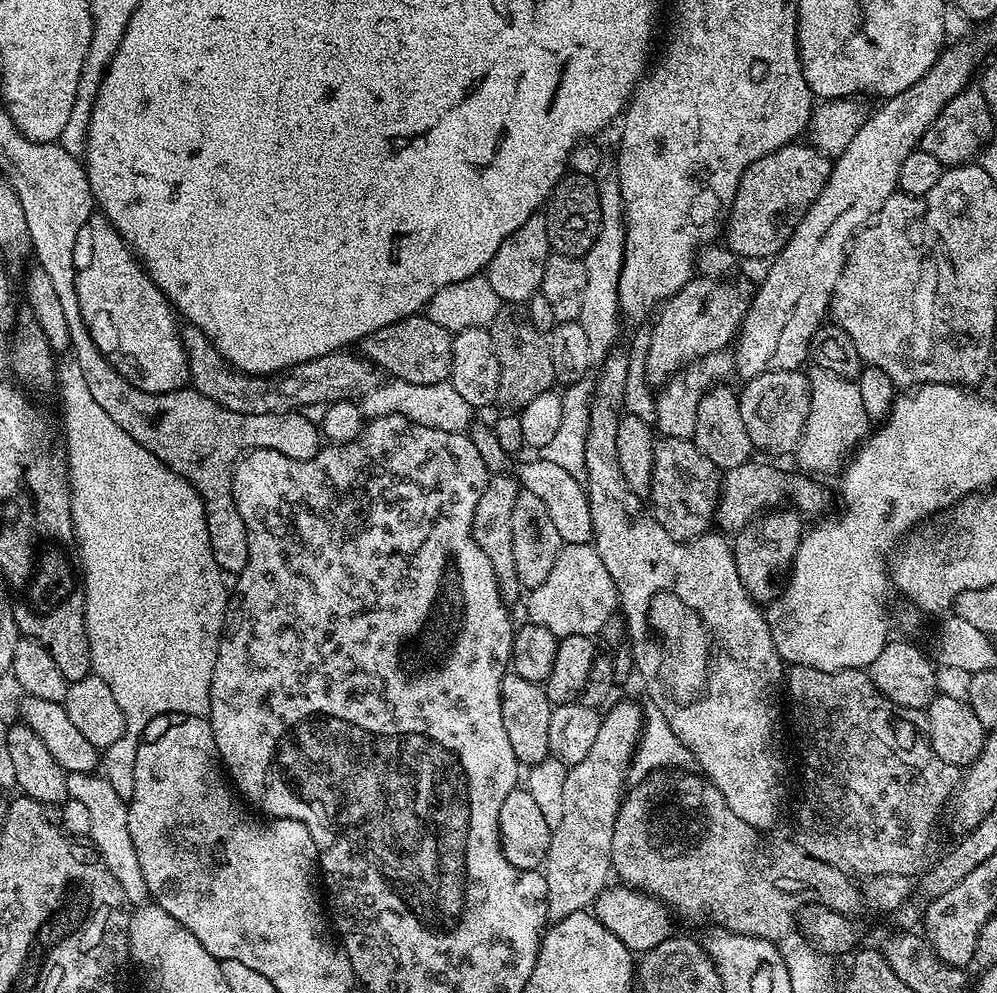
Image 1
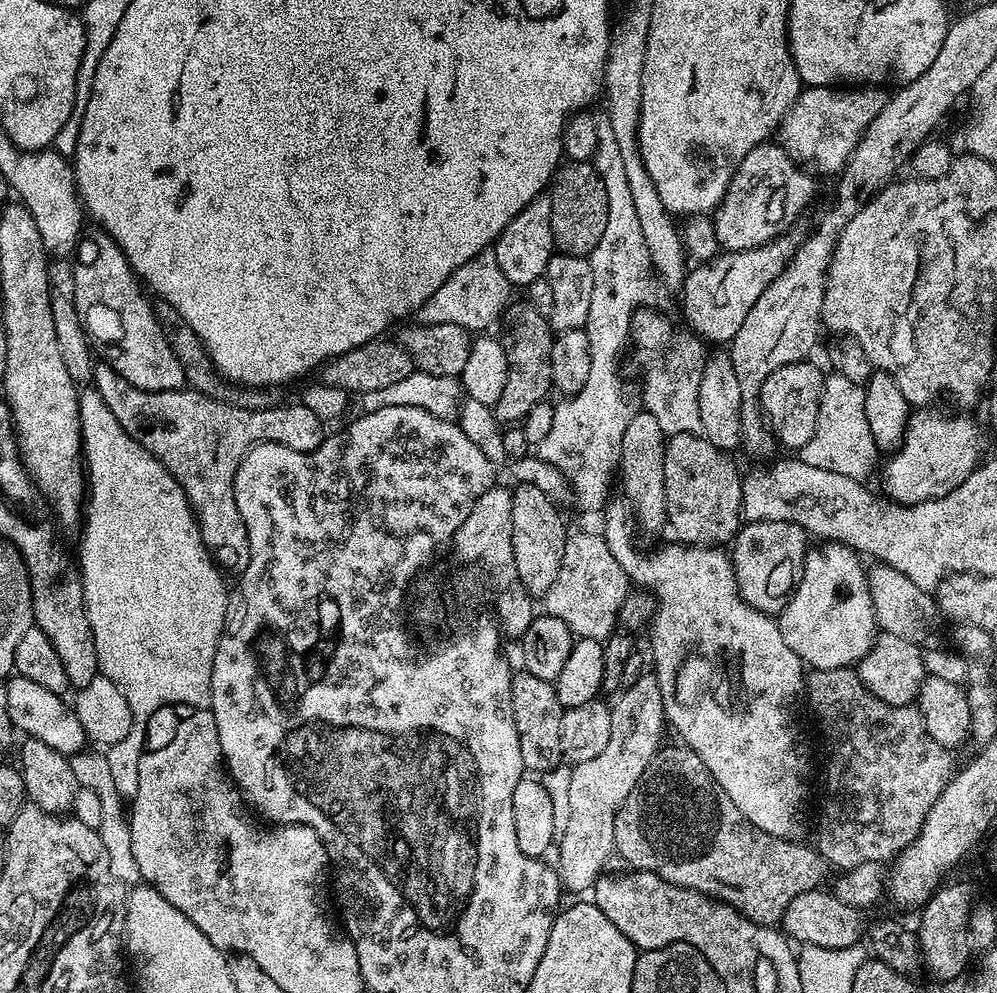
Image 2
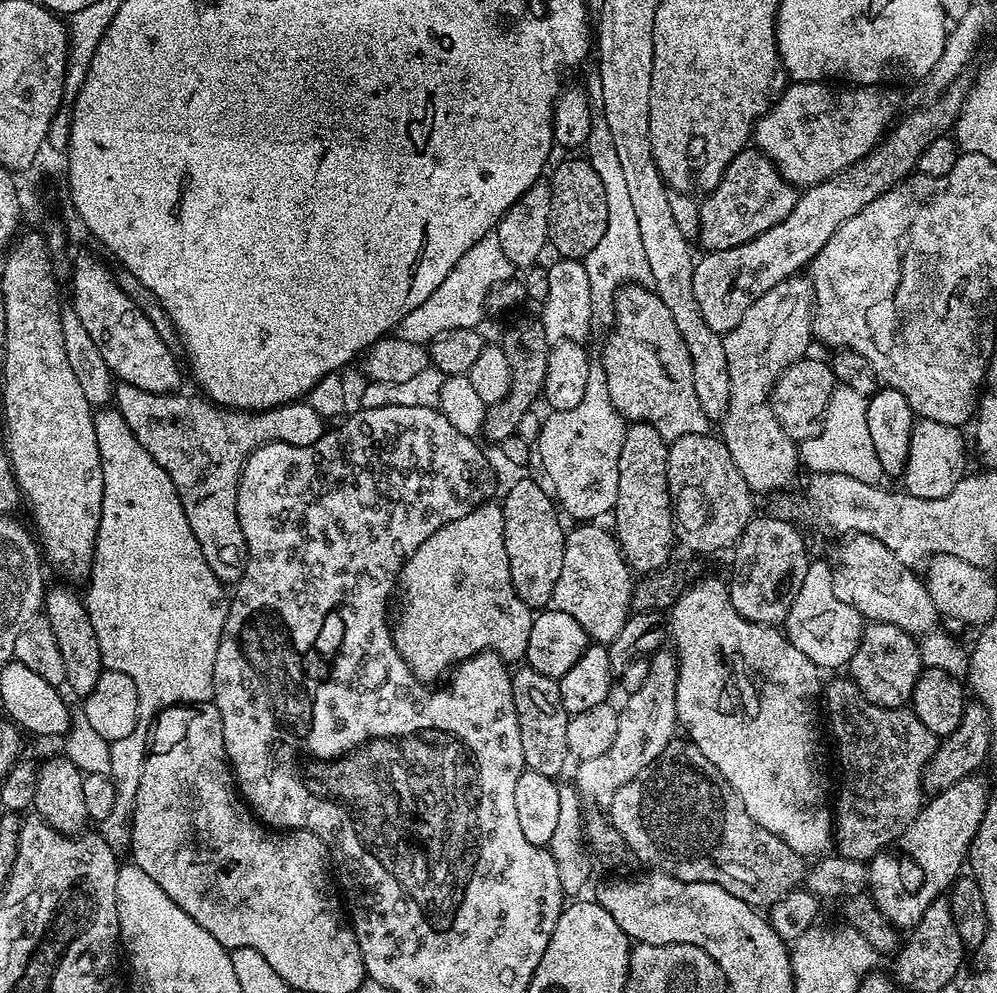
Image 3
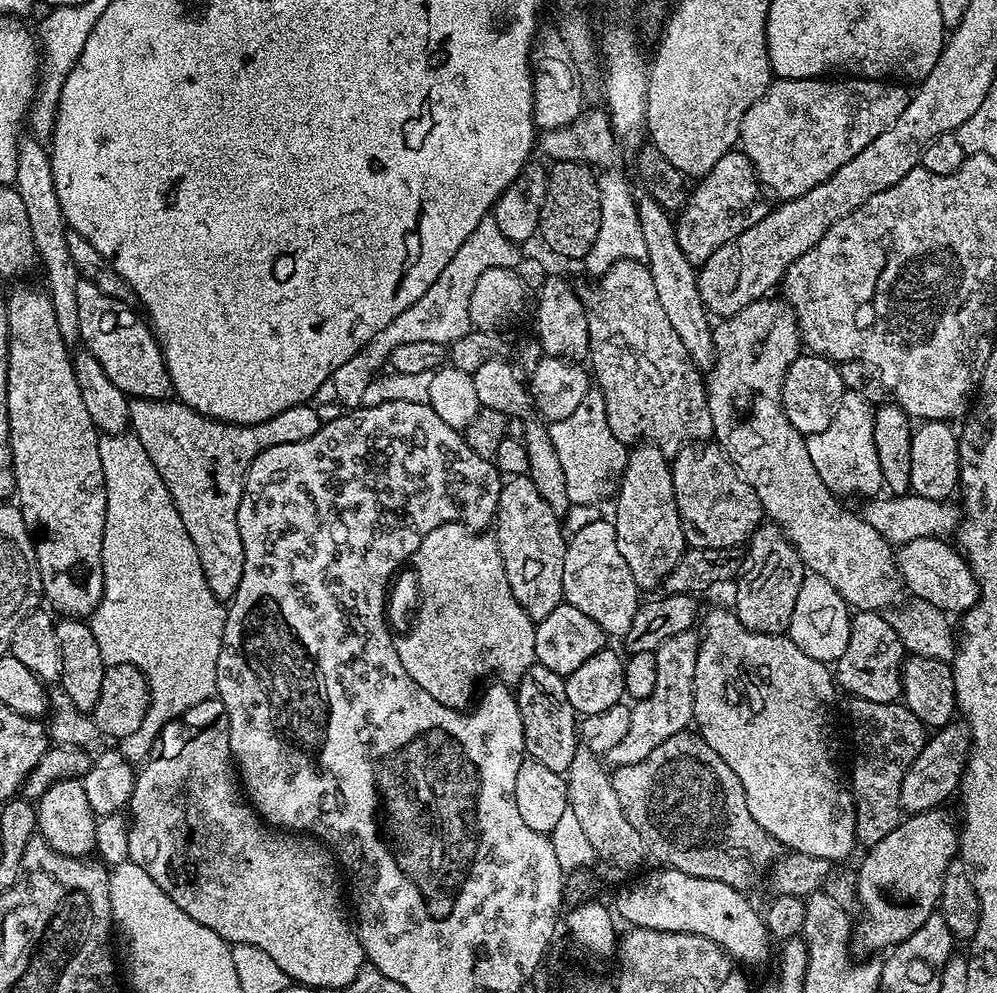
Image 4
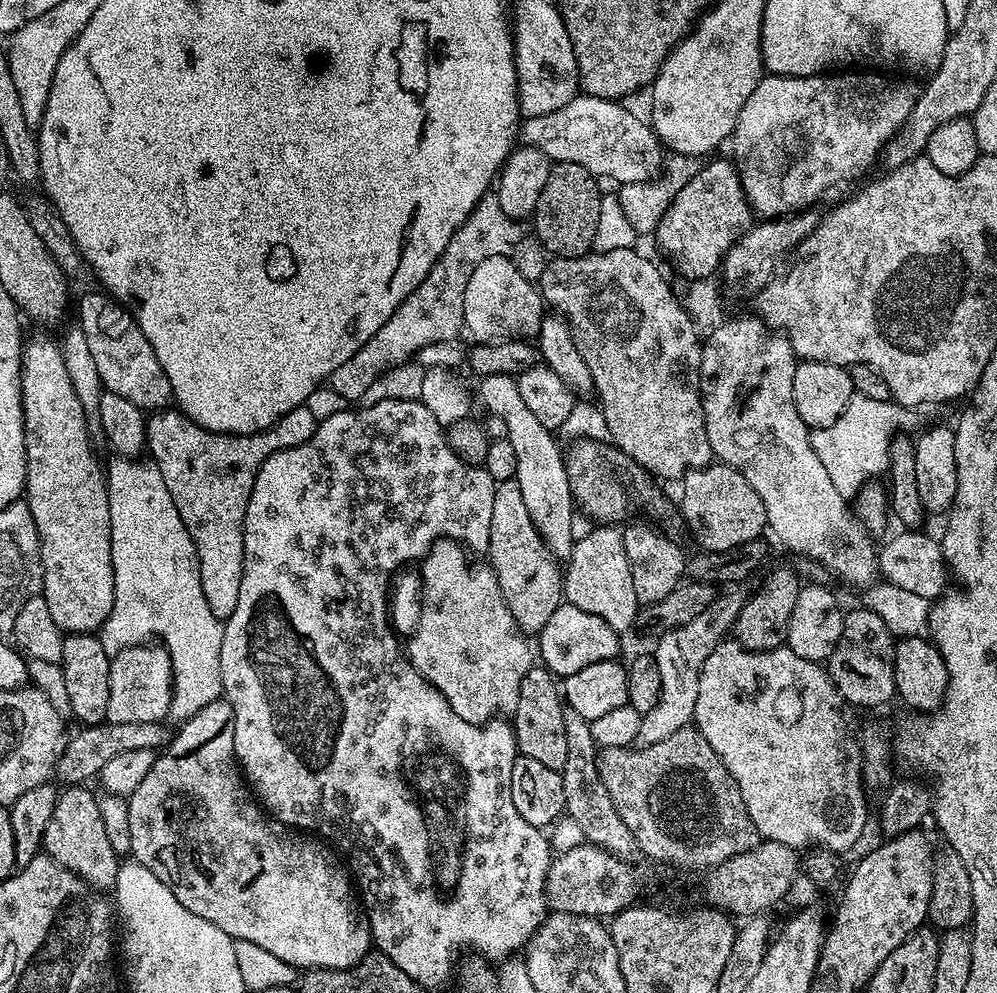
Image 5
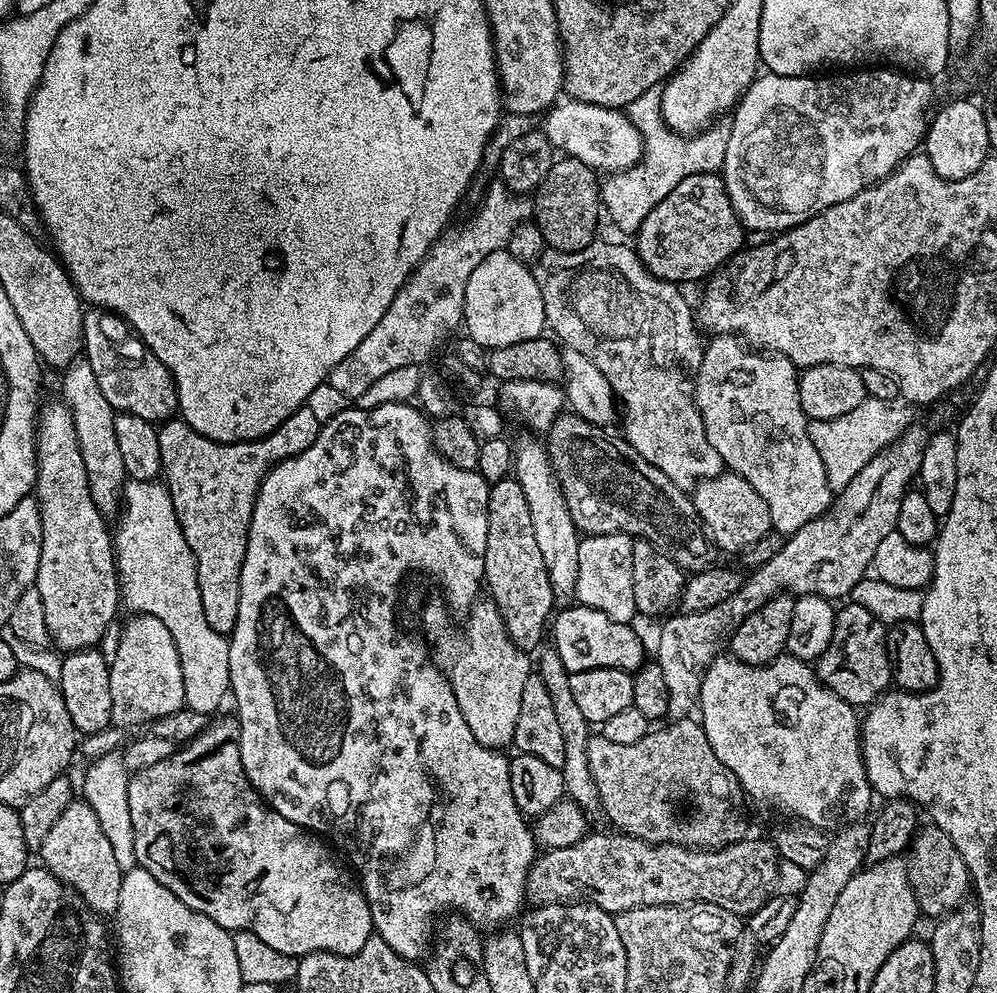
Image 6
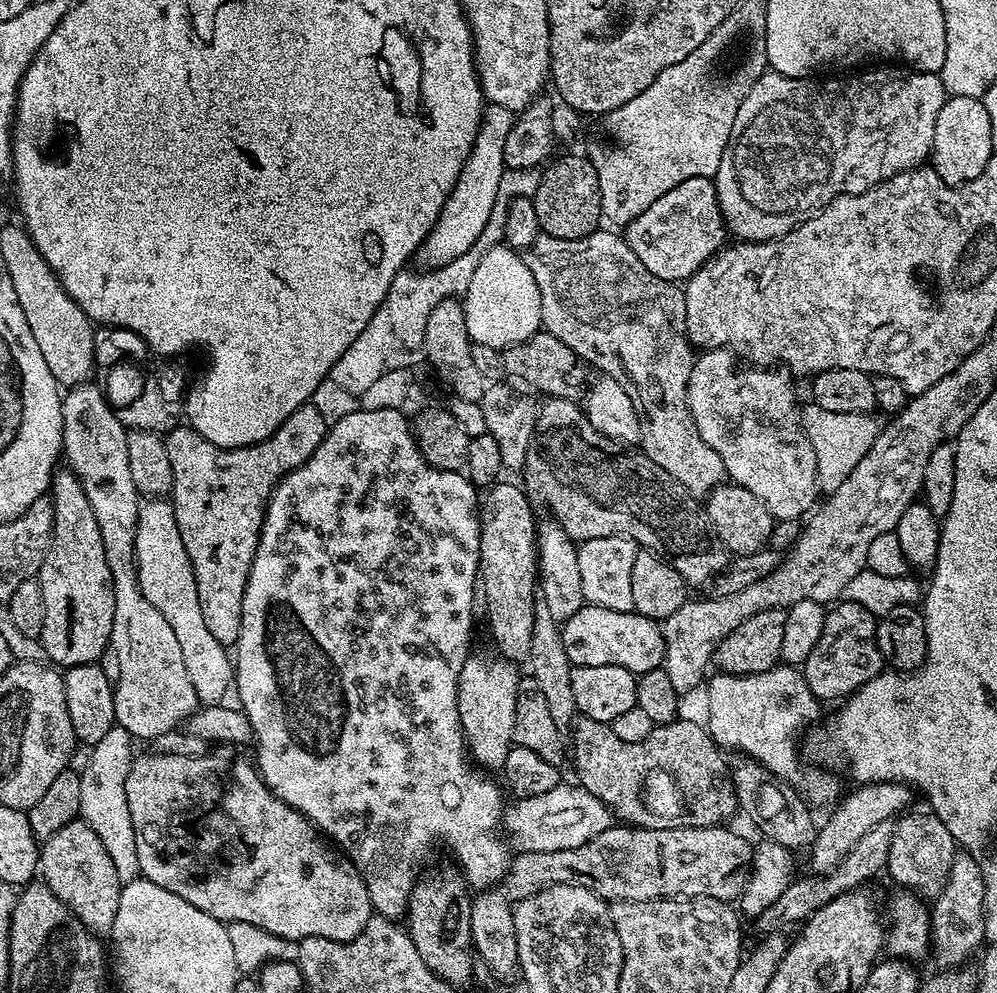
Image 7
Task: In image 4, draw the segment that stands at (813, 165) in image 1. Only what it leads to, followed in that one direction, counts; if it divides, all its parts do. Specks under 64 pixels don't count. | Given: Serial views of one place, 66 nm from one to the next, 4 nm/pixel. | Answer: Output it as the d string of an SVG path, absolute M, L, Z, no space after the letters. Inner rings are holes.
M743 150L722 154L722 158L714 162L710 171L699 177L697 184L700 185L691 189L687 204L675 221L678 246L682 246L682 252L694 266L706 263L714 250L738 238L742 230L750 230L750 226L762 222L762 218L766 218L770 211L769 197L757 179L750 158Z

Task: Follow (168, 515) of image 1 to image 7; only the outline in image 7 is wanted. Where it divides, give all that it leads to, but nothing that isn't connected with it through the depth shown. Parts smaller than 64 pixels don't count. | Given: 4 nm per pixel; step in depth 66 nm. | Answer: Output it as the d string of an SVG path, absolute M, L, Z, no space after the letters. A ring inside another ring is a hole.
M148 498L140 505L136 527L136 577L142 594L146 594L146 598L150 598L150 602L154 602L154 606L162 610L174 632L188 628L180 626L180 622L190 622L194 632L198 632L198 650L186 648L186 654L182 654L182 658L186 662L190 682L194 682L197 701L201 705L221 703L234 684L234 660L227 650L216 645L211 636L208 636L207 629L204 629L197 607L196 575L186 554L186 546L182 546L182 534L178 530L176 515L167 499Z

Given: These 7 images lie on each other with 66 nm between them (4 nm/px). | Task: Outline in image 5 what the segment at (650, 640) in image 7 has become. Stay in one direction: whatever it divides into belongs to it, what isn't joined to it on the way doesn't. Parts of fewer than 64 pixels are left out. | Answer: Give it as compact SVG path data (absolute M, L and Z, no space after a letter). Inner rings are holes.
M567 602L561 603L558 610L554 610L554 615L546 626L538 633L540 640L540 650L538 646L538 656L543 667L547 668L553 676L563 678L570 674L578 674L586 666L590 666L599 660L615 660L621 654L620 640L621 633L616 632L598 614L586 614L586 610L578 610L578 606Z

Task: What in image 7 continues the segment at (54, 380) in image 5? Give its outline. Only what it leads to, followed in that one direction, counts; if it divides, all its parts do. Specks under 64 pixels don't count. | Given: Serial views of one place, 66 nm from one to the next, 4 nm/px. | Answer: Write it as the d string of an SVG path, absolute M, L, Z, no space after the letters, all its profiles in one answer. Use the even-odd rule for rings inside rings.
M71 470L57 471L52 478L50 495L54 508L54 530L48 553L38 573L42 602L46 602L46 622L42 622L42 634L38 639L53 665L64 664L63 667L69 669L79 664L95 664L103 652L109 651L114 622L112 575L110 566L106 564L106 550L102 546L98 521L94 518L94 510L90 510L90 498L86 498L86 490L82 490L82 482L78 482L75 473Z

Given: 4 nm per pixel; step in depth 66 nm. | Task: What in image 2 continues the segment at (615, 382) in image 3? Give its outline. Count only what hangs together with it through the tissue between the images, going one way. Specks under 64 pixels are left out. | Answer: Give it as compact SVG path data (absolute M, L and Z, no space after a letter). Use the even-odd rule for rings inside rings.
M639 307L632 316L630 344L636 347L636 360L644 367L644 404L643 411L658 418L658 426L666 434L678 432L695 433L698 428L696 419L696 399L698 382L706 359L705 353L692 352L684 340L676 340L672 324L656 312L655 307Z

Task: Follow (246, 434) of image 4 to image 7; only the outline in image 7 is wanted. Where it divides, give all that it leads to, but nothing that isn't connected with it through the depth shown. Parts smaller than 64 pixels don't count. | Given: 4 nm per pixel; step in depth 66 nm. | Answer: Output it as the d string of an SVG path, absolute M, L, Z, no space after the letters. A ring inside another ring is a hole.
M309 402L302 405L298 410L294 410L294 414L290 414L290 418L286 418L286 422L282 422L282 426L278 426L278 430L274 430L274 434L270 438L266 438L257 444L248 444L244 448L219 448L218 446L214 446L214 442L202 438L202 434L198 434L191 426L181 426L164 436L166 454L170 454L170 470L172 471L170 503L176 515L178 530L182 534L182 546L186 546L186 554L190 558L192 569L196 575L198 602L203 603L204 616L207 617L208 628L211 628L212 632L215 632L215 635L220 640L227 641L231 646L235 645L238 638L238 630L240 629L240 615L242 614L240 597L245 581L243 577L236 578L236 571L241 571L244 566L240 560L240 554L244 554L244 552L240 552L240 546L246 546L246 544L240 544L240 532L248 532L250 534L250 532L254 532L254 528L257 528L259 531L262 530L262 526L264 525L264 509L268 507L268 500L272 497L272 489L276 487L281 476L285 476L288 472L293 472L295 468L302 466L311 458L314 450L318 450L318 446L322 442L324 435L328 433L329 427L329 424L323 420L315 406Z

